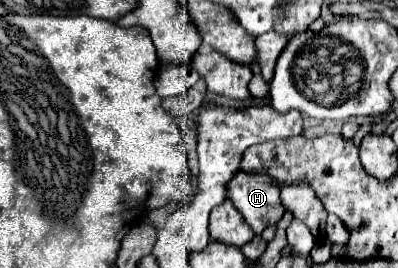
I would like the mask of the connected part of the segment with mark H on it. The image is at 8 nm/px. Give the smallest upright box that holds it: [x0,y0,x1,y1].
[228,171,284,233]

